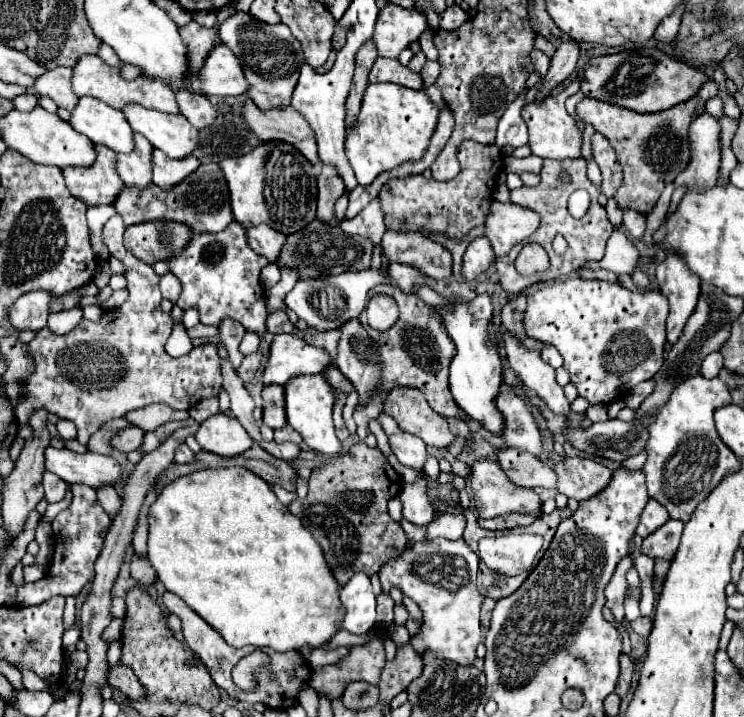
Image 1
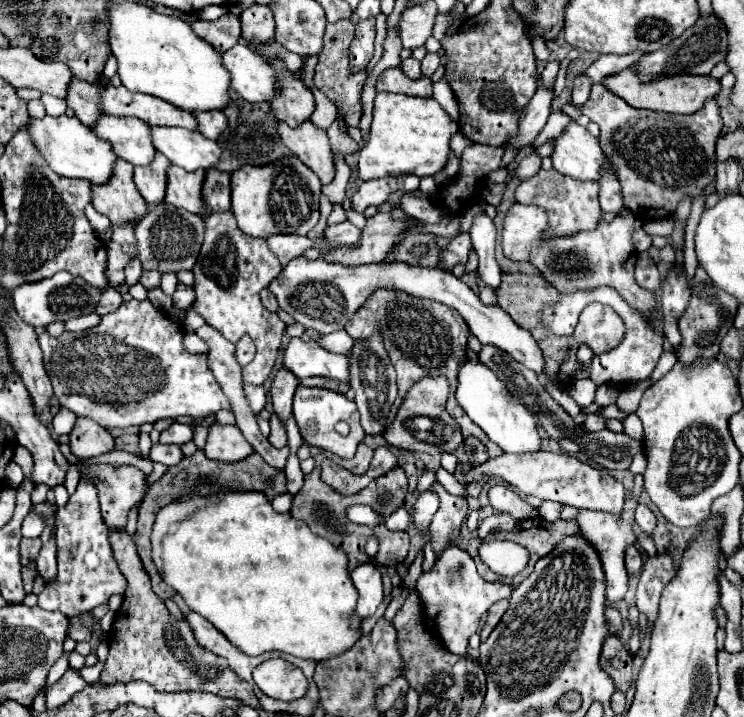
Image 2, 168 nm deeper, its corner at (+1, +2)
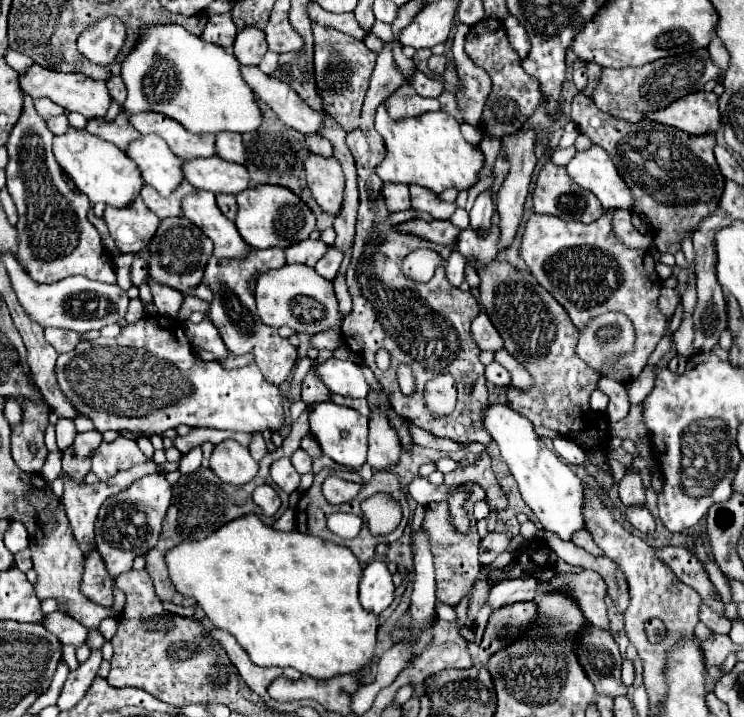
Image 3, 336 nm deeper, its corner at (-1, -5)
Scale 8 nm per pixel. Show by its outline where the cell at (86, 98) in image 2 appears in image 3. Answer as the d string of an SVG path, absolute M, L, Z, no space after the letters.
M120 113L114 123L106 123L104 119L90 119L86 131L96 137L102 137L104 141L114 143L120 151L126 151L132 141L140 139L140 133L130 127L130 121L124 113Z

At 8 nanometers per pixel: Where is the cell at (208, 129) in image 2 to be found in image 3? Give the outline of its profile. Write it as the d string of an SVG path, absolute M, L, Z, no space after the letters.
M222 133L216 137L216 147L218 147L218 155L222 159L238 163L238 165L246 165L246 149L242 143L242 135Z

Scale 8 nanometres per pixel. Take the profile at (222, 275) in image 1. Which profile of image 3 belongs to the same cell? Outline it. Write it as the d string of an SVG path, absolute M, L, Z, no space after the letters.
M272 247L272 249L266 249L266 251L252 249L250 251L250 259L244 259L244 261L212 257L208 261L206 275L204 275L204 281L202 281L204 285L208 285L214 291L214 301L210 303L210 315L208 317L214 321L224 345L230 349L232 355L252 353L254 355L254 363L264 373L264 377L274 385L280 385L290 377L298 353L290 345L288 339L278 335L278 331L274 327L266 327L258 319L254 295L248 291L248 279L254 277L256 273L258 275L266 273L266 269L282 267L284 263L286 261L284 261L282 247Z

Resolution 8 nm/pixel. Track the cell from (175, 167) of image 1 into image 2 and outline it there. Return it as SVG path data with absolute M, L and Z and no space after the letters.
M170 164L168 166L168 182L166 182L166 198L164 202L184 208L194 214L204 214L202 202L200 202L200 188L204 180L206 170L196 170L196 172L186 172L180 166Z

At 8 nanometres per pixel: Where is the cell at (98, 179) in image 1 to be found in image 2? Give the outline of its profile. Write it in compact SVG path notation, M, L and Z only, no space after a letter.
M118 158L114 172L106 184L92 184L92 206L106 214L112 224L136 222L148 212L148 204L134 186L132 180L134 166Z

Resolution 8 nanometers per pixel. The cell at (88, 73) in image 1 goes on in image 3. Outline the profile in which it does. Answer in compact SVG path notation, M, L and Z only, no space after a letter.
M138 113L138 115L128 115L128 119L132 127L138 129L142 135L156 133L158 137L162 137L168 143L168 147L174 151L174 155L178 155L180 159L198 159L198 157L216 155L216 145L212 135L194 135L166 115Z

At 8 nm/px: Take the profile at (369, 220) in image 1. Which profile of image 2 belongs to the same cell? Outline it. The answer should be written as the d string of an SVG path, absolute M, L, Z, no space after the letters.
M340 222L336 226L326 228L326 236L328 240L332 240L332 244L356 244L360 234L362 230L356 228L352 222Z

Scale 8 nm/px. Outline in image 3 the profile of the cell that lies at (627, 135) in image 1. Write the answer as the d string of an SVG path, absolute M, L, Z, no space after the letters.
M578 93L572 100L572 121L578 123L580 131L594 145L600 145L612 157L636 199L634 213L642 213L650 219L654 245L660 253L674 255L680 251L684 237L696 231L698 223L716 211L726 179L718 171L718 163L714 159L714 135L694 137L674 127L658 125L650 119L632 125L602 113L594 105L592 97L584 93Z

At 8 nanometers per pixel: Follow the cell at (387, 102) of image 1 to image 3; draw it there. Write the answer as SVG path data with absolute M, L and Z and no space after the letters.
M380 105L376 111L376 129L386 143L386 159L378 165L382 181L416 183L436 195L446 189L470 191L478 183L484 167L484 153L478 145L472 145L462 137L460 123L452 115L436 111L414 119L392 121L386 105Z

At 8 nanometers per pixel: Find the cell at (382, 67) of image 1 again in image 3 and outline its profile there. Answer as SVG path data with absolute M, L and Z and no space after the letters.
M404 83L386 99L386 107L388 107L388 115L398 121L398 119L424 115L428 111L438 111L440 103L438 99L420 97L410 83Z

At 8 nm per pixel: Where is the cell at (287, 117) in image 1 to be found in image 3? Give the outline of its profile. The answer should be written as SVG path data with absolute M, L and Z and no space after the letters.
M310 153L304 167L312 197L326 213L336 217L340 213L344 195L344 173L340 163L336 159L322 159Z

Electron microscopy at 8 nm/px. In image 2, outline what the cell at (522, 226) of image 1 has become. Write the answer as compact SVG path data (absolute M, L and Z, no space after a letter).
M512 204L504 216L502 226L502 252L510 260L530 260L542 276L556 288L598 288L610 286L618 290L618 294L638 312L648 318L656 326L656 294L640 288L634 280L634 262L636 250L632 246L632 232L642 226L640 218L616 216L612 222L600 220L598 228L592 232L580 232L568 238L554 238L554 240L540 240L540 232L548 226L548 216L544 208L538 206L522 206Z

